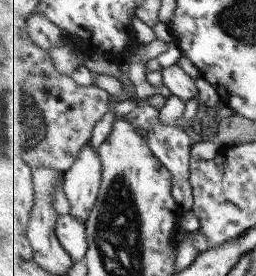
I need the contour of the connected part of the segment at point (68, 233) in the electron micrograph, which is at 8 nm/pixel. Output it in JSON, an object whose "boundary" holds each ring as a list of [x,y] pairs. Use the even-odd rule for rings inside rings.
{"boundary":[[[60,214],[57,221],[56,234],[61,245],[73,259],[83,260],[88,250],[86,224],[70,214]]]}

